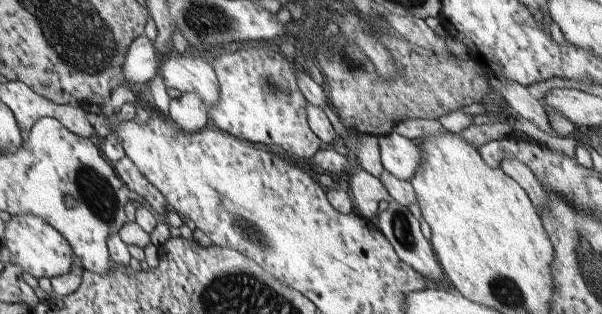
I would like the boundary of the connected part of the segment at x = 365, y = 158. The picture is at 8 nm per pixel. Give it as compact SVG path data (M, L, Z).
M353 133L344 144L354 151L364 170L379 178L384 172L379 152L379 138L368 134Z

